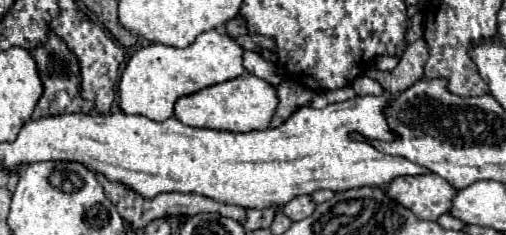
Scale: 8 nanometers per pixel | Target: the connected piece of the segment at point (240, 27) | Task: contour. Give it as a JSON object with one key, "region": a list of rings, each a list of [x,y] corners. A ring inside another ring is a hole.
{"region":[[[236,16],[234,20],[230,20],[228,24],[226,24],[226,32],[230,34],[230,36],[242,36],[242,34],[246,34],[246,22],[242,20],[242,16]]]}

